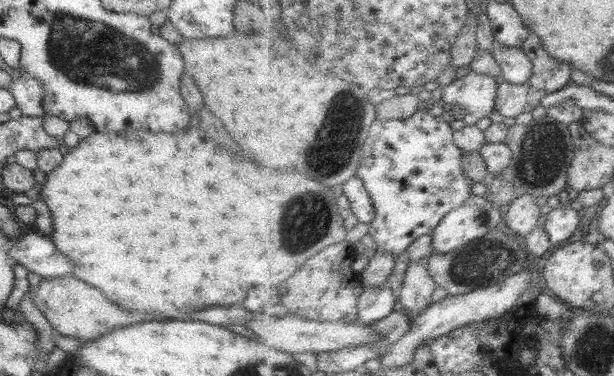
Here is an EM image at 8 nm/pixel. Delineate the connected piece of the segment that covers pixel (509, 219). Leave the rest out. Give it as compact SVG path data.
M525 194L517 198L506 209L505 222L514 232L518 234L530 234L538 228L538 220L542 216L540 207L536 204L536 196Z

